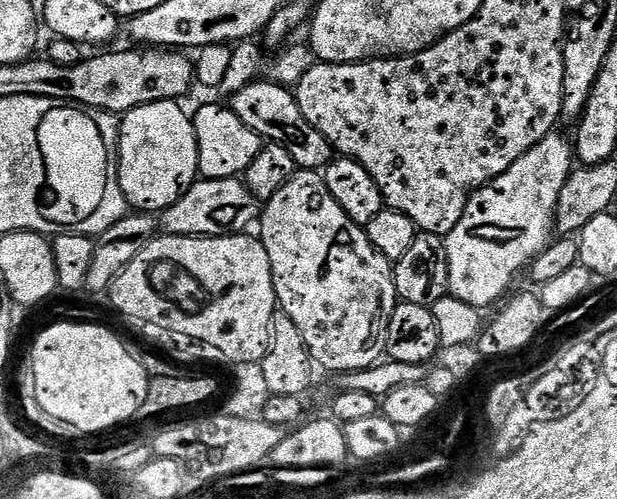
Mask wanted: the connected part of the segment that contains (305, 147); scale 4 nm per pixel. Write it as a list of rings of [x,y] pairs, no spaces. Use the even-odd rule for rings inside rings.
[[[254,80],[234,94],[231,98],[231,109],[262,140],[279,142],[283,148],[287,148],[300,169],[324,171],[335,157],[333,145],[326,140],[323,132],[319,132],[319,128],[315,128],[315,124],[311,124],[311,120],[307,120],[307,116],[303,116],[292,89],[278,85],[273,80],[261,81]]]

